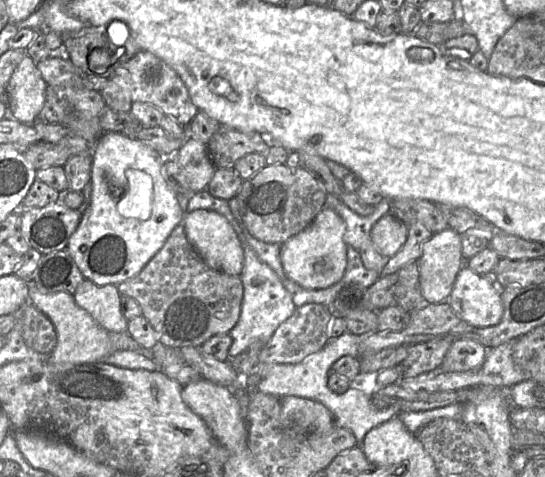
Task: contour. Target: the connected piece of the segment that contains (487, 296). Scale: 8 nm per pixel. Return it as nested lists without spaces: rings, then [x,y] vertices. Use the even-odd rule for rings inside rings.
[[[467,265],[461,267],[449,297],[449,305],[467,324],[475,328],[489,328],[498,325],[504,316],[502,291],[497,291],[484,276],[474,272]]]

